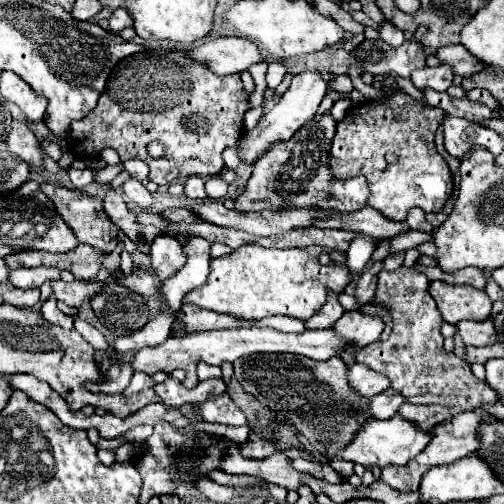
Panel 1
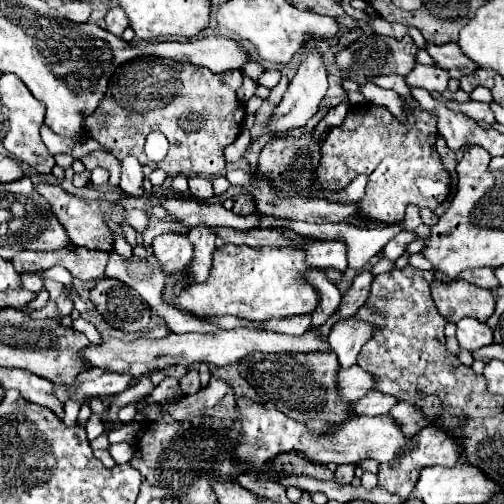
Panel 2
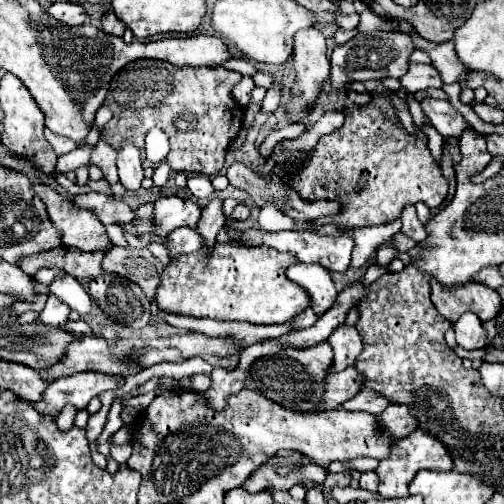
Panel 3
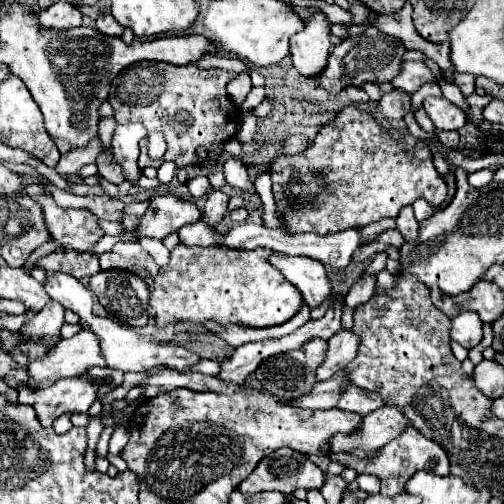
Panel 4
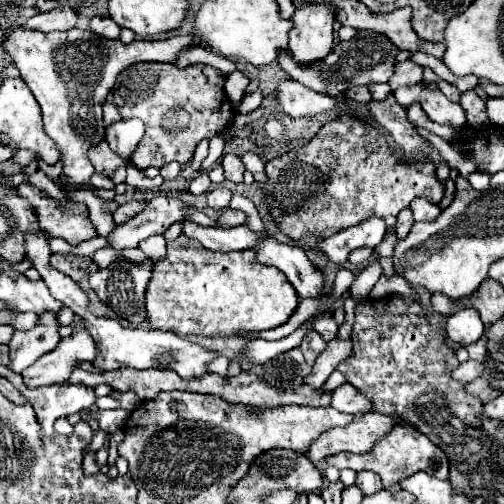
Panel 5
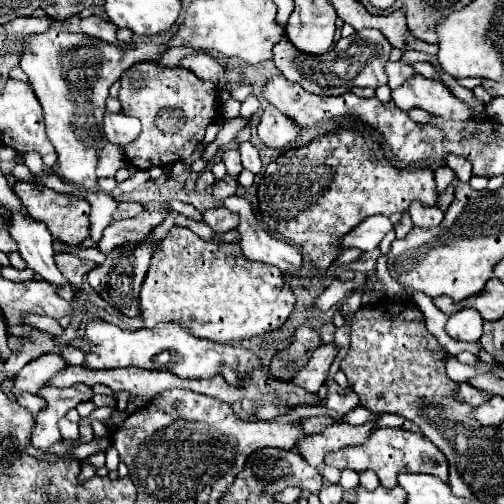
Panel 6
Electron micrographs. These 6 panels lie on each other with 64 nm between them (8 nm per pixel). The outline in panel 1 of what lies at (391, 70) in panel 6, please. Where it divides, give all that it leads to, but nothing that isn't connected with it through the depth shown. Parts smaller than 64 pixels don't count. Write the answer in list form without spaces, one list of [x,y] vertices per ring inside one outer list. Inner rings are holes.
[[[446,64],[436,66],[436,68],[420,68],[412,74],[412,82],[416,88],[432,88],[436,92],[446,92],[452,86],[454,72]]]

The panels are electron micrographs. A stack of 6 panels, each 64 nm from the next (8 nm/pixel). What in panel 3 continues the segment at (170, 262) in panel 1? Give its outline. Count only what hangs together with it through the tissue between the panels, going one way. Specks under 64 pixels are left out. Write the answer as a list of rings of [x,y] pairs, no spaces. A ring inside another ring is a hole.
[[[176,228],[176,232],[170,232],[166,236],[164,248],[168,250],[168,258],[172,262],[182,254],[198,252],[202,248],[202,238],[194,228]]]

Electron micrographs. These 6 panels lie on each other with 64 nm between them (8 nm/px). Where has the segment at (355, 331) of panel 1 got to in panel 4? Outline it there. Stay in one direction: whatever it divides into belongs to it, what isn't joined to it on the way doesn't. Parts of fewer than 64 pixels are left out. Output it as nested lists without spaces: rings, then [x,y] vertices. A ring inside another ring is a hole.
[[[340,330],[336,336],[328,340],[328,354],[324,364],[318,368],[318,380],[328,380],[332,378],[338,370],[346,368],[358,354],[360,340],[354,332],[350,330]]]

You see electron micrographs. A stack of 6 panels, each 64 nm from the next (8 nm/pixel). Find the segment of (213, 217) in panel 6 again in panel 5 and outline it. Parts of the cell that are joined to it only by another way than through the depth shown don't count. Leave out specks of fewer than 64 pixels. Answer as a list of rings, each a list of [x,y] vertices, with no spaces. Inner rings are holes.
[[[222,210],[220,216],[218,216],[218,224],[224,226],[224,228],[230,228],[230,226],[240,226],[244,224],[246,218],[240,210]]]

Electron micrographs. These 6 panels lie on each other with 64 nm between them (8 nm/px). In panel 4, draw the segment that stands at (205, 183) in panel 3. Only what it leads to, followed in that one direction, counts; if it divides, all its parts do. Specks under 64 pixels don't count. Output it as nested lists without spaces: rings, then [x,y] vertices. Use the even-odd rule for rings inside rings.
[[[196,176],[196,178],[188,180],[186,186],[188,186],[188,190],[190,190],[190,194],[192,194],[194,198],[202,198],[202,196],[206,196],[206,194],[210,192],[210,188],[212,188],[206,176]]]

